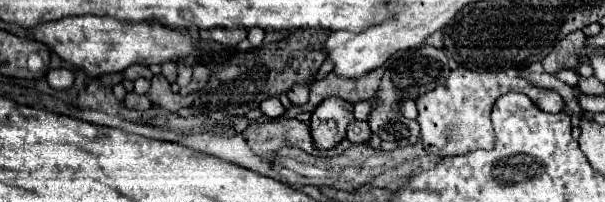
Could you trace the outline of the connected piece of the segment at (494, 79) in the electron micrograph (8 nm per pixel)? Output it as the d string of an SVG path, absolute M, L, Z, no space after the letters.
M457 67L455 71L451 71L443 85L415 99L417 123L421 125L421 141L425 151L435 157L455 157L477 149L493 149L495 131L491 123L491 109L495 101L509 91L525 93L545 113L559 113L563 107L563 99L557 91L539 89L523 77L509 77L503 71L479 73L469 71L465 67Z

